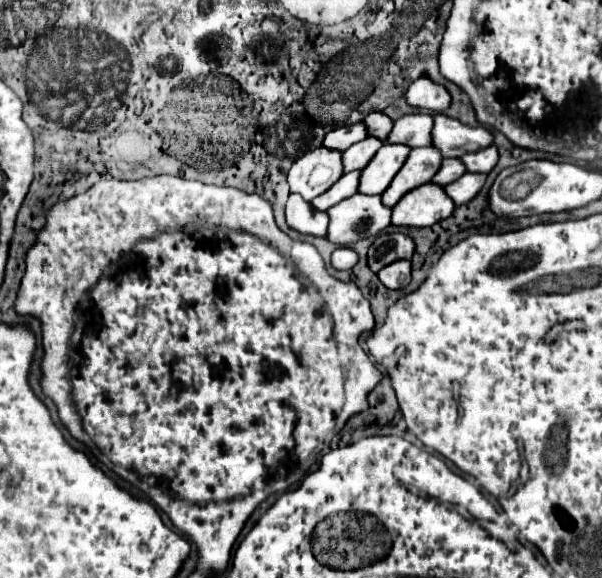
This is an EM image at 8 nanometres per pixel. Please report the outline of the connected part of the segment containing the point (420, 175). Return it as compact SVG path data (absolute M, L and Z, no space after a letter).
M417 147L411 149L405 165L399 169L399 173L393 177L387 191L381 195L381 201L387 207L393 207L405 193L411 189L425 185L431 181L431 177L437 173L437 167L441 163L441 155L433 151L433 147Z

